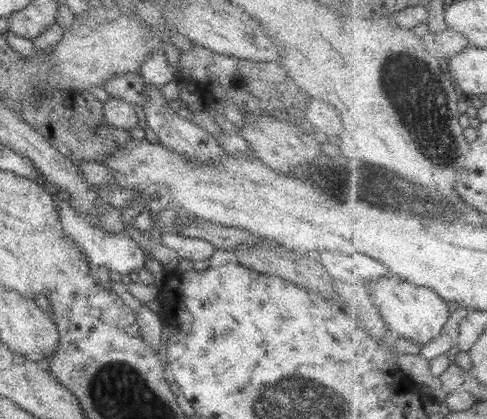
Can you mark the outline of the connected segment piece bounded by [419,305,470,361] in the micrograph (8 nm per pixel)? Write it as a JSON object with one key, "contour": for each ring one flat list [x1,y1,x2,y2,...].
{"contour":[[465,305,454,307,449,322,444,326,444,331,441,332,437,339,431,340,426,346,421,346,419,357,429,361,441,356,441,354,445,354,445,352,451,354,455,351,457,338,459,338,459,322,469,314,469,311,470,308]]}

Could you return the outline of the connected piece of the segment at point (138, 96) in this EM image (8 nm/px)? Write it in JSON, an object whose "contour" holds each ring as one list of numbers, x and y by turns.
{"contour":[[127,73,103,82,103,85,100,85,99,88,110,97,121,98,129,104,133,104,139,111,141,104,145,102,145,98,148,96,145,86,146,84,139,74]]}

